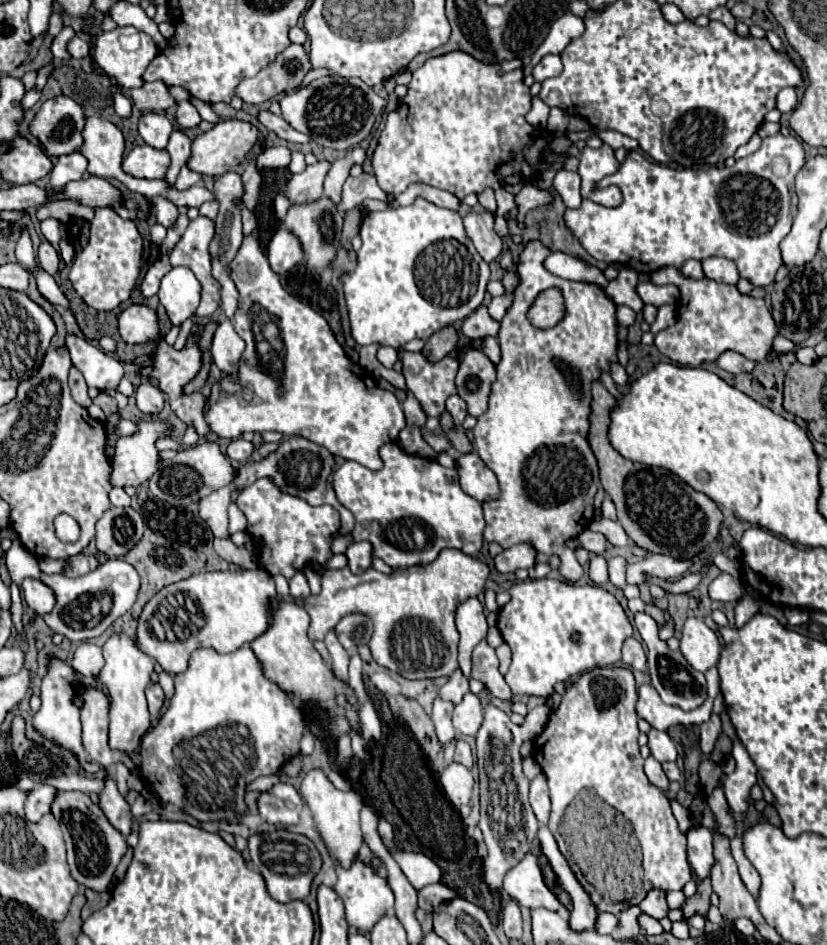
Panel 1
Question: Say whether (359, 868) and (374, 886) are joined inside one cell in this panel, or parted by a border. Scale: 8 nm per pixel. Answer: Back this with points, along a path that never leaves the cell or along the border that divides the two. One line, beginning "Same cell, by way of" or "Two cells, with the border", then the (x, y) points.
Same cell, by way of (361, 882)

